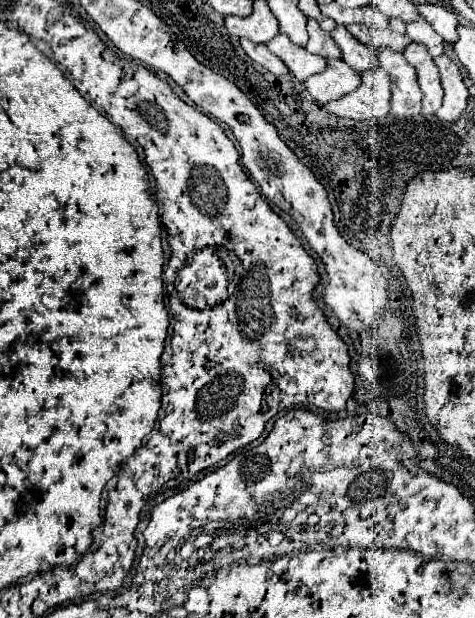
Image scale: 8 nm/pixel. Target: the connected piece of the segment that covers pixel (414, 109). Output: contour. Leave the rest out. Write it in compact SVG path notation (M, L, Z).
M387 48L375 50L377 62L391 76L391 116L413 118L421 112L421 88L417 84L415 68L407 64L405 56Z

